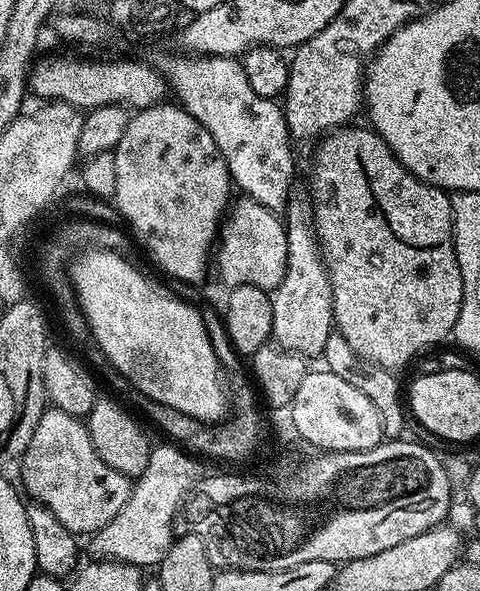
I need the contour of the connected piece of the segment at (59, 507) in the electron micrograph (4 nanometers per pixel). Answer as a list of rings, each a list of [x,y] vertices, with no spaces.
[[[55,408],[45,409],[44,414],[38,420],[38,428],[34,428],[34,436],[30,436],[30,444],[18,459],[20,466],[20,482],[24,485],[23,493],[27,495],[33,503],[50,508],[54,516],[58,516],[58,521],[62,523],[62,528],[66,528],[71,534],[77,536],[91,536],[118,515],[122,506],[126,504],[127,498],[132,491],[133,483],[128,475],[110,468],[98,456],[94,444],[88,435],[87,425],[81,419],[70,416],[66,412]]]

